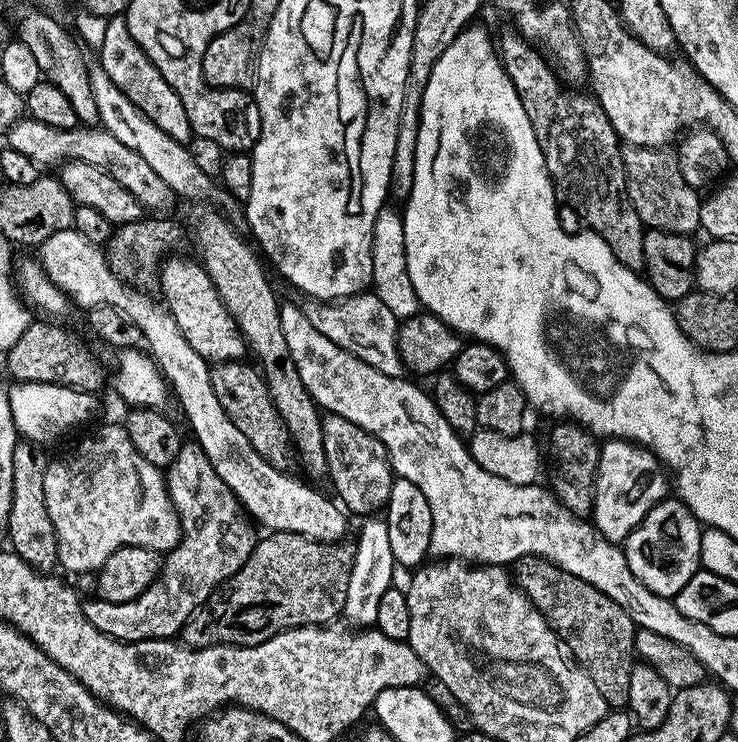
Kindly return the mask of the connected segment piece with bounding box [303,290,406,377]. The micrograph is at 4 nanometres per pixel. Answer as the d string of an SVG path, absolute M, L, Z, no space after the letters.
M365 290L356 296L347 296L344 300L331 302L309 299L307 303L303 305L303 310L306 318L310 318L310 326L314 326L318 334L326 334L326 338L330 338L334 346L354 354L382 374L399 377L405 375L406 369L396 341L400 334L400 324L375 292Z

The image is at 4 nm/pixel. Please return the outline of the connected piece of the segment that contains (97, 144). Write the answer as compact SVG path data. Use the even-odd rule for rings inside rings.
M25 118L19 120L6 133L6 144L7 147L26 154L26 158L30 158L37 166L45 166L44 164L56 166L65 160L90 162L90 166L98 166L98 170L106 170L110 178L122 182L122 186L126 186L126 190L130 190L130 194L134 194L134 198L138 198L140 205L149 213L163 213L160 211L170 207L172 200L174 201L170 186L166 186L166 182L162 182L162 178L158 178L158 174L150 170L149 164L139 154L134 154L130 146L118 142L114 134L104 131L99 126L77 126L70 130L62 130L46 126L46 122Z

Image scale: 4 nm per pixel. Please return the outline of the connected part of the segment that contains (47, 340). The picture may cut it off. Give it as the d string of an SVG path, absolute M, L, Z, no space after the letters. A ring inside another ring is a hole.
M40 318L32 322L22 333L22 338L6 352L8 372L13 381L46 382L61 384L67 388L79 388L82 392L99 393L99 388L106 384L106 372L96 361L96 356L72 332L67 332L60 324L47 324L47 319Z

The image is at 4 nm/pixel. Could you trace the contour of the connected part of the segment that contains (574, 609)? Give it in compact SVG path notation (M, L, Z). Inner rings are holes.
M525 558L515 568L514 579L521 593L544 615L572 659L598 686L598 694L606 698L609 709L627 709L637 629L630 614L618 602L606 598L602 590L582 582L582 578L574 578L574 574L566 574L566 570L549 560Z

